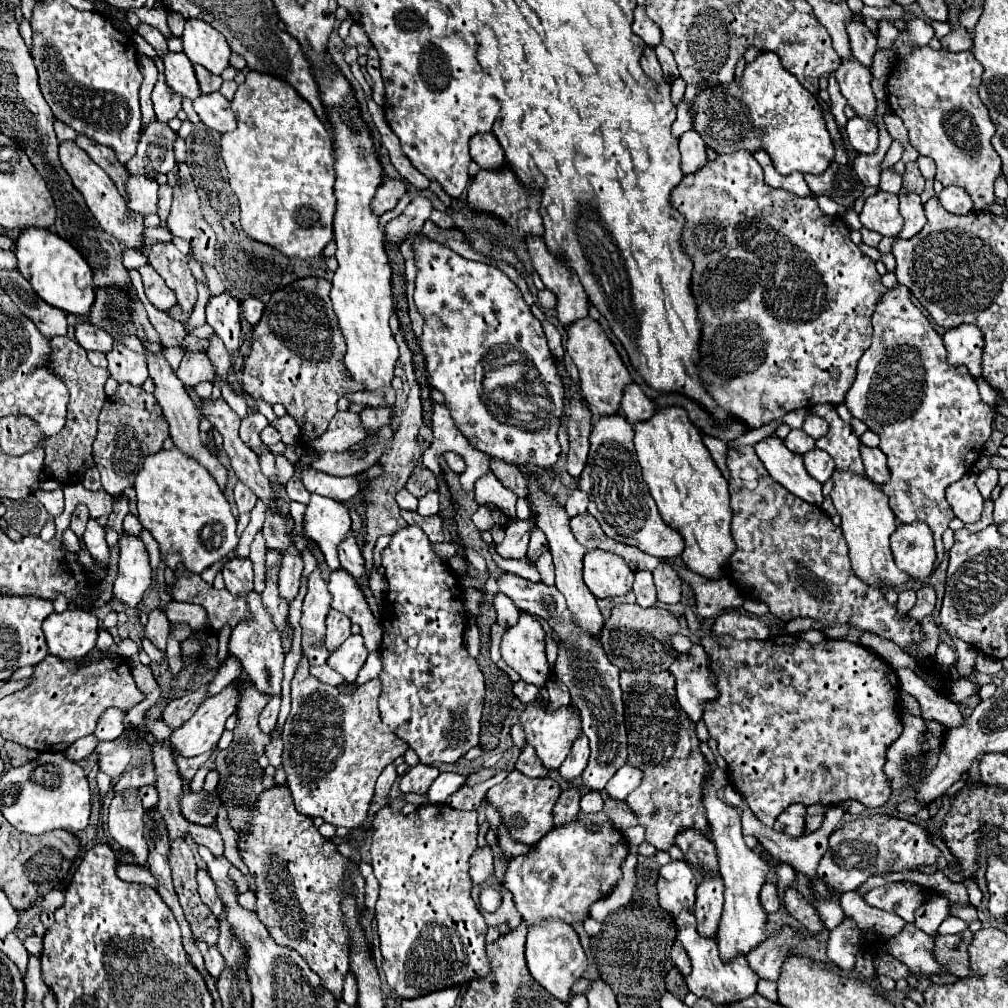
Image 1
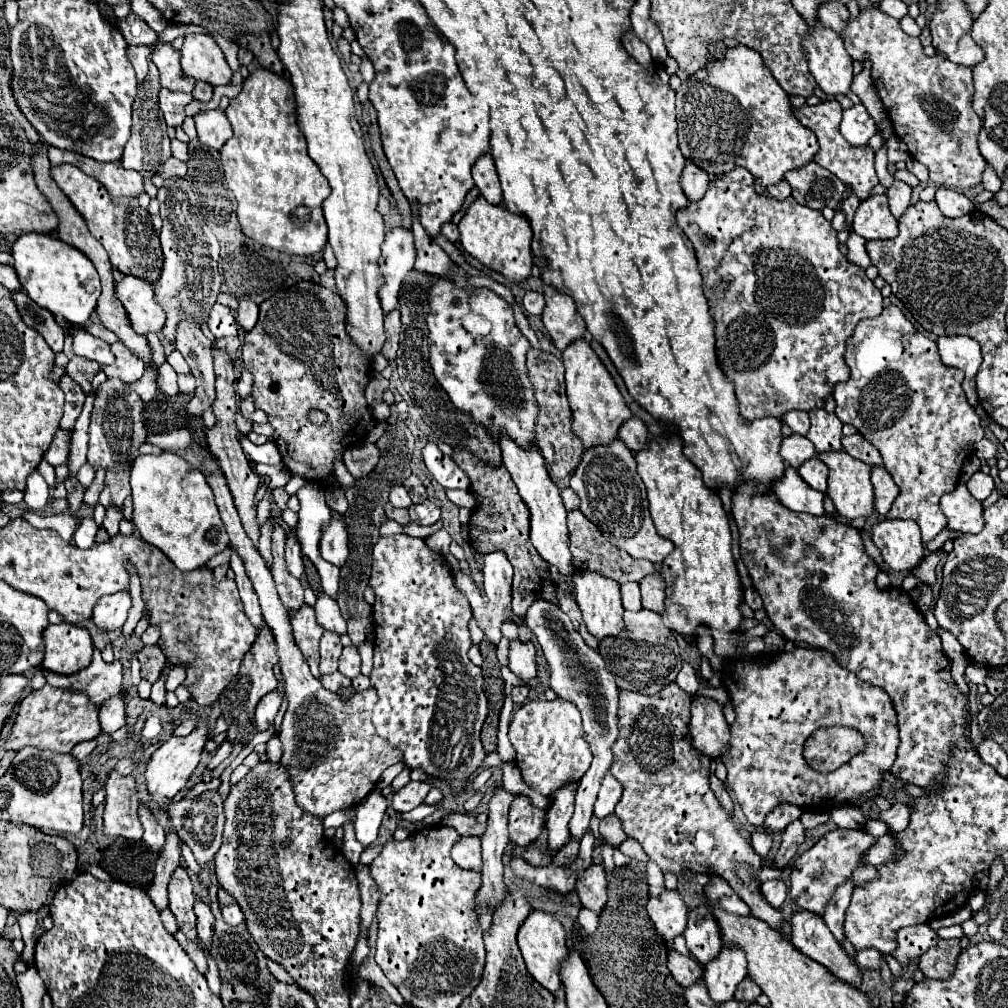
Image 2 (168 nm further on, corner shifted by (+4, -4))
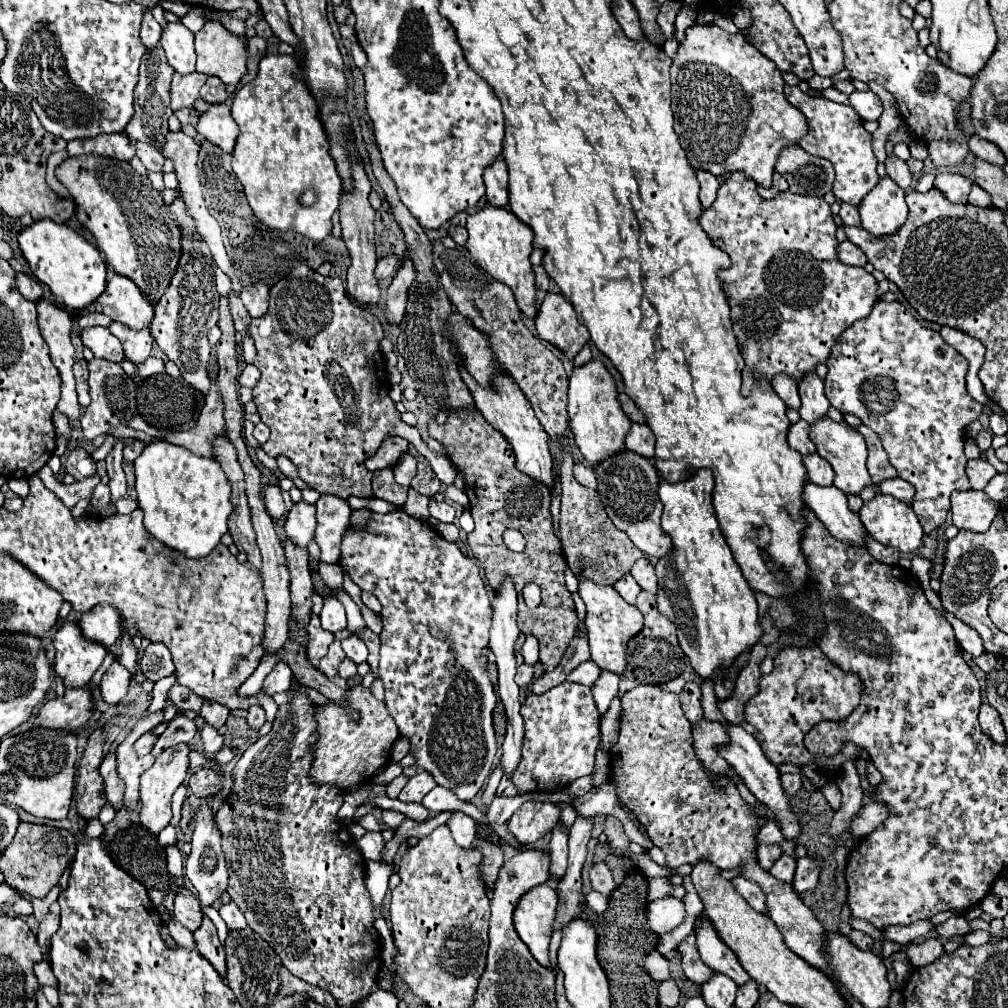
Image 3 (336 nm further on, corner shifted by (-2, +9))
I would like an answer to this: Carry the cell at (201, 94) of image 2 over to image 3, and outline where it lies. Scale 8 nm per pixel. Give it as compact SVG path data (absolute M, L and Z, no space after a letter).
M208 77L204 87L200 89L200 99L206 103L230 103L230 95L226 93L226 85L218 77Z

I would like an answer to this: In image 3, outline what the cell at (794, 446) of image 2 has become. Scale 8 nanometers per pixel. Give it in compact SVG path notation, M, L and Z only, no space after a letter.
M800 419L798 423L790 425L790 431L788 431L788 445L792 449L800 451L802 455L816 453L816 447L814 447L814 443L808 437L808 429L810 429L810 425L804 419Z

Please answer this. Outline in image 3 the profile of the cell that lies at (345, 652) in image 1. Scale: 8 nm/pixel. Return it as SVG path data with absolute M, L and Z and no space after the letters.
M350 635L348 639L344 639L342 649L344 649L346 657L352 659L354 663L364 663L366 657L368 657L368 649L366 649L364 641L360 637L356 637L356 635Z

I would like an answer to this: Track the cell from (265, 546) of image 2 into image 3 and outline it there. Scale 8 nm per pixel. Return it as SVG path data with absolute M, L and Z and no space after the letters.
M264 485L262 497L264 497L264 505L266 505L268 513L272 515L272 519L278 519L278 517L282 517L286 513L280 487L276 487L276 485Z

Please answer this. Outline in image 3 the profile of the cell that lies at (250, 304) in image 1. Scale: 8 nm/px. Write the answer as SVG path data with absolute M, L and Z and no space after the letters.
M254 283L250 287L244 287L240 299L242 299L244 307L248 309L250 317L262 317L266 313L268 295L270 295L270 289L264 283Z

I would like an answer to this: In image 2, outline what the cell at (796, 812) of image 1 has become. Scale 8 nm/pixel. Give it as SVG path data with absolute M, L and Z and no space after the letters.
M780 804L778 808L774 808L764 822L764 828L768 832L782 832L790 822L798 820L802 816L802 810L798 806L790 806L790 804Z

